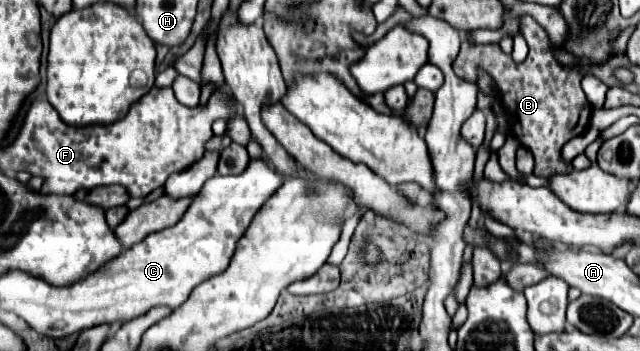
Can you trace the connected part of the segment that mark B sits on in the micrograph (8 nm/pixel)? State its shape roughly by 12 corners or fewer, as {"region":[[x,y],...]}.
{"region":[[521,18],[529,56],[461,44],[453,72],[487,70],[535,176],[571,172],[563,146],[589,126],[583,74]]}

